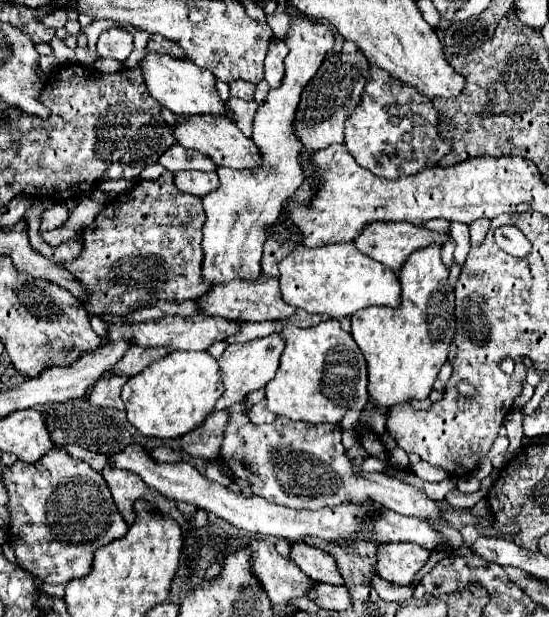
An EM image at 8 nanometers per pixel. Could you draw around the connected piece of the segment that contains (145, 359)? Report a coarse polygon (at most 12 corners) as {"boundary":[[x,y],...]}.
{"boundary":[[137,348],[129,352],[101,380],[113,374],[129,378],[151,362],[169,348]]}

